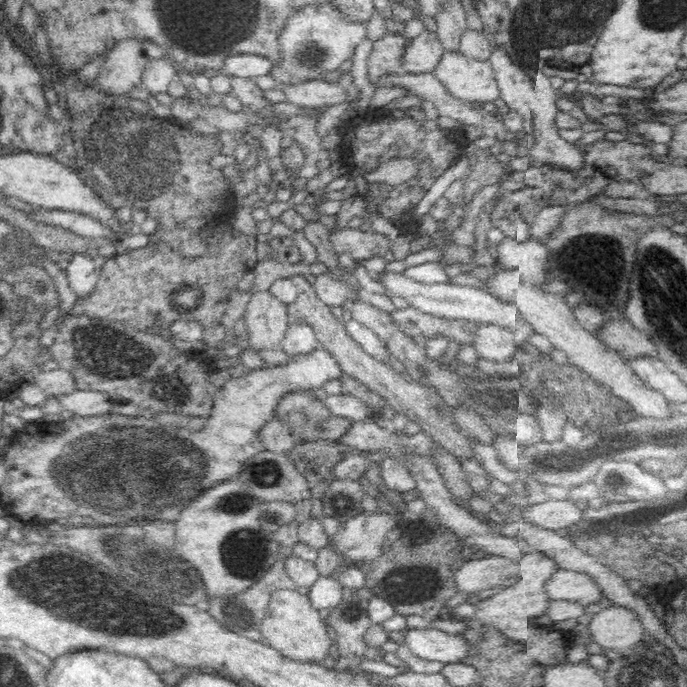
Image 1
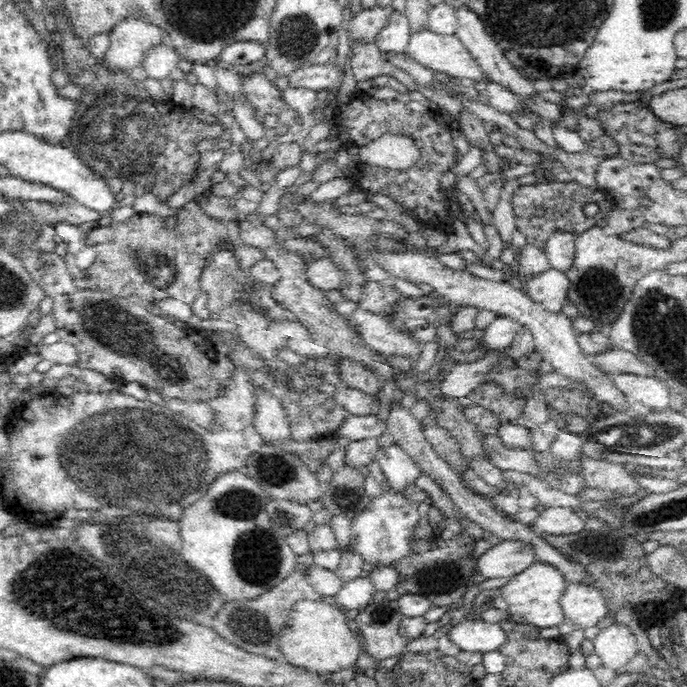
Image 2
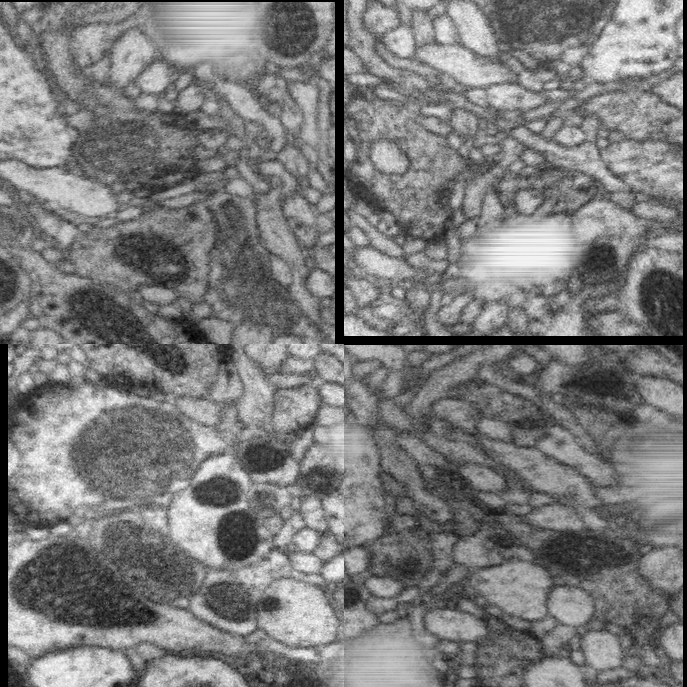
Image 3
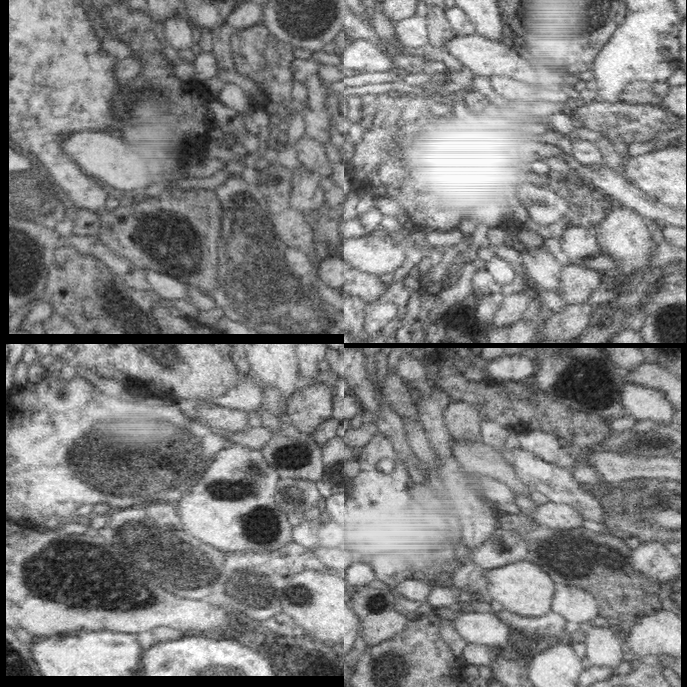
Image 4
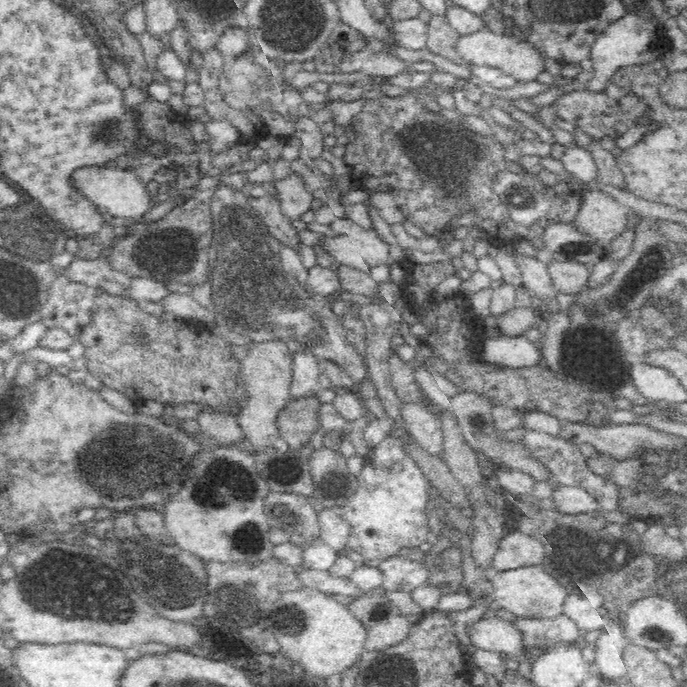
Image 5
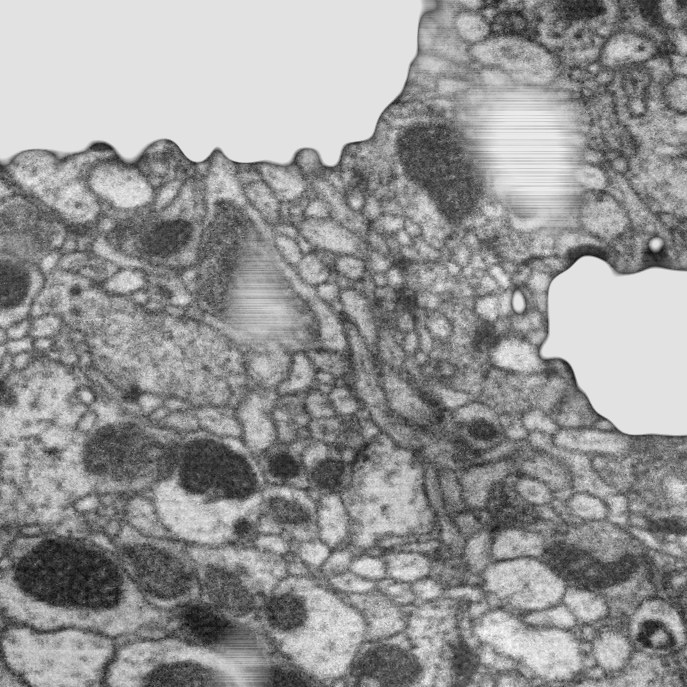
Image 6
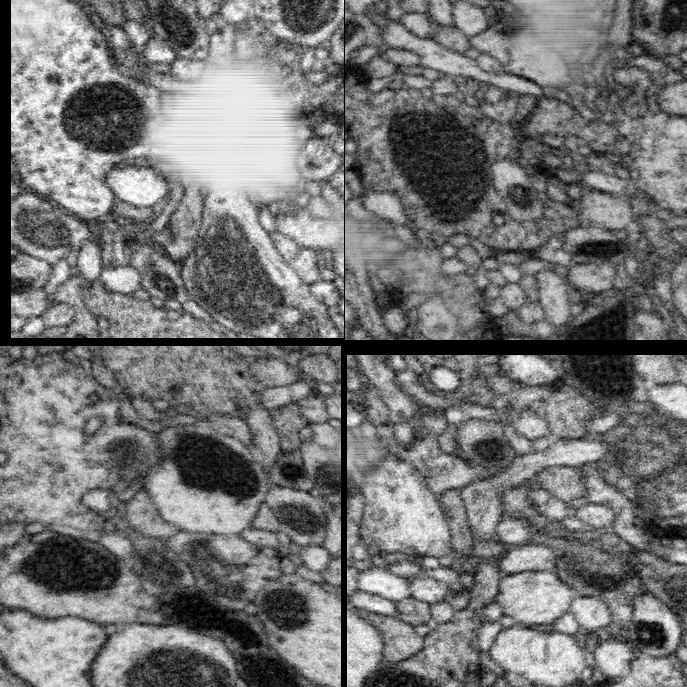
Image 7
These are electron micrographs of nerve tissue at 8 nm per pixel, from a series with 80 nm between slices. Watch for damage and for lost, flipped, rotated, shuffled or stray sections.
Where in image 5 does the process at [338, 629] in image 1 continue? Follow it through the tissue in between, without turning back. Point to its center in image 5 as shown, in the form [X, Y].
[385, 633]

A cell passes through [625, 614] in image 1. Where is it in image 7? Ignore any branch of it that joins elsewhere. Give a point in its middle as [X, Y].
[614, 657]

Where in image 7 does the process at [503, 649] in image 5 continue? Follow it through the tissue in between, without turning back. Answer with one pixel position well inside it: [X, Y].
[554, 659]

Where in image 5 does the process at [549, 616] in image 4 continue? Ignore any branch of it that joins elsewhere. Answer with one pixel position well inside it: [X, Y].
[539, 634]

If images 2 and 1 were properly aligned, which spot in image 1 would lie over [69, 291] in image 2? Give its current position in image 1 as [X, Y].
[64, 314]

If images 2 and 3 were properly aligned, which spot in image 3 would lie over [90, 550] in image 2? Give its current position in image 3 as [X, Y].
[90, 546]

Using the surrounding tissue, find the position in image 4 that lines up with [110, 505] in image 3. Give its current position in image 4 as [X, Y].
[114, 506]

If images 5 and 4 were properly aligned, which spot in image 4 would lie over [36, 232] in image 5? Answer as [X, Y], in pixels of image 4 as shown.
[39, 199]

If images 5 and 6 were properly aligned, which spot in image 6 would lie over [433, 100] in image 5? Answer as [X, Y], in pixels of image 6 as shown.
[438, 108]

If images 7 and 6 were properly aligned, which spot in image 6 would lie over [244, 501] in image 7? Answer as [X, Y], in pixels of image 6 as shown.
[241, 502]

